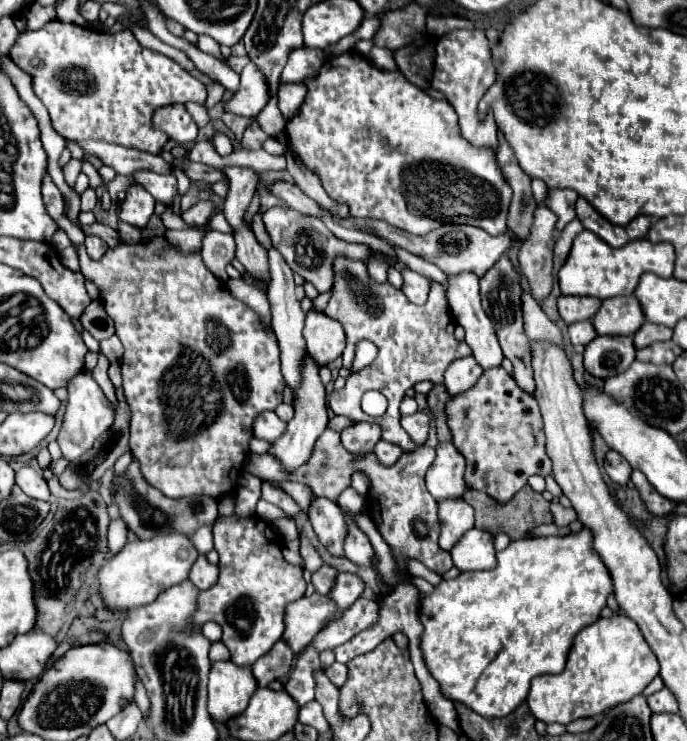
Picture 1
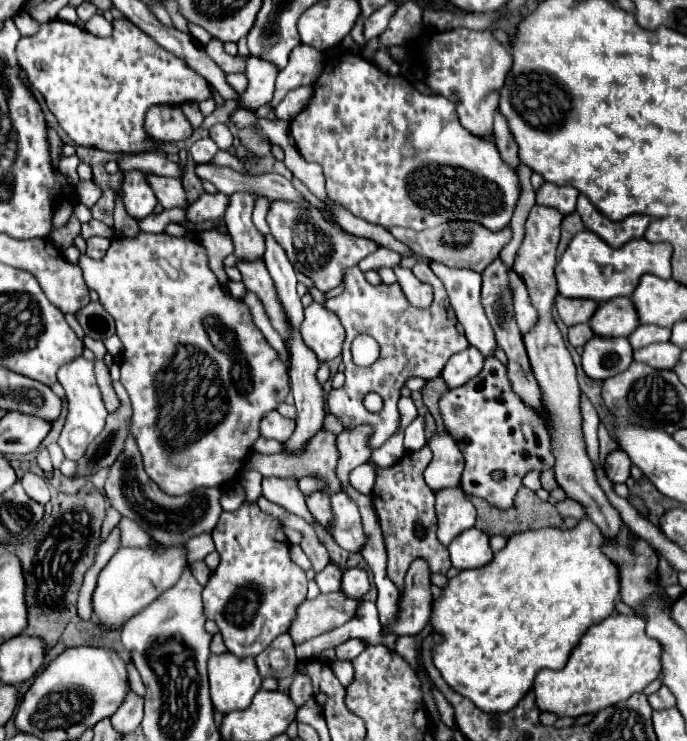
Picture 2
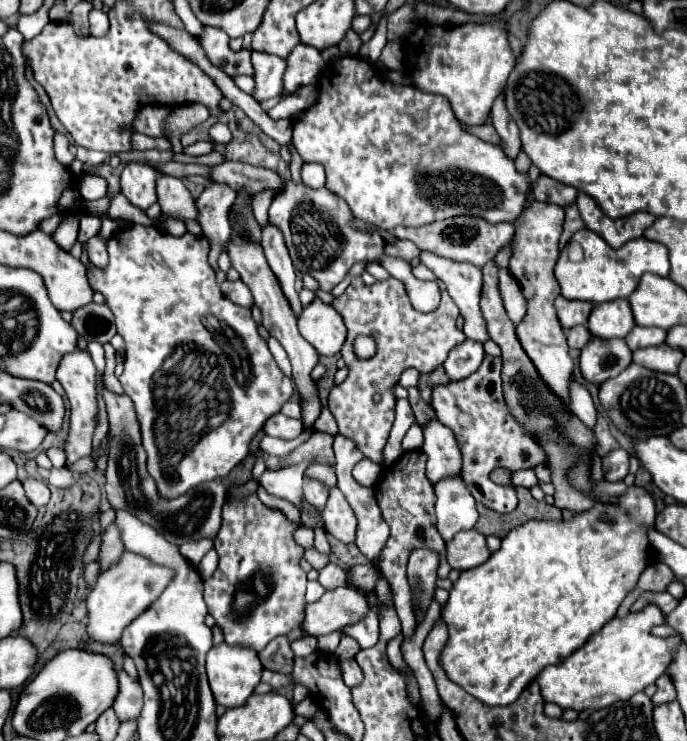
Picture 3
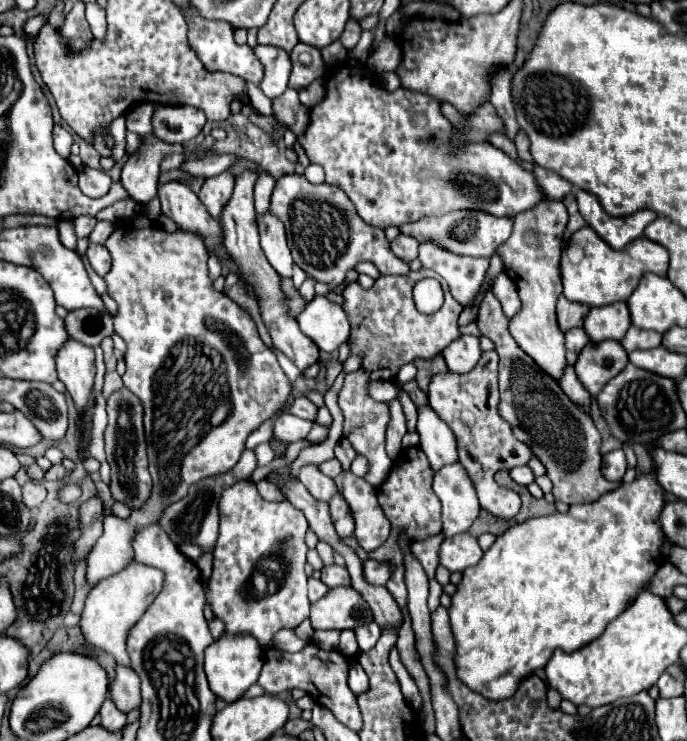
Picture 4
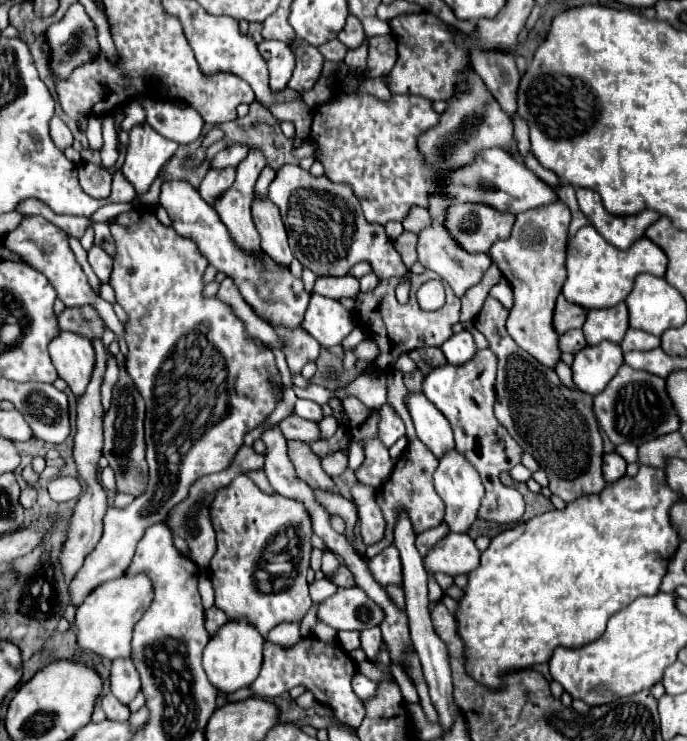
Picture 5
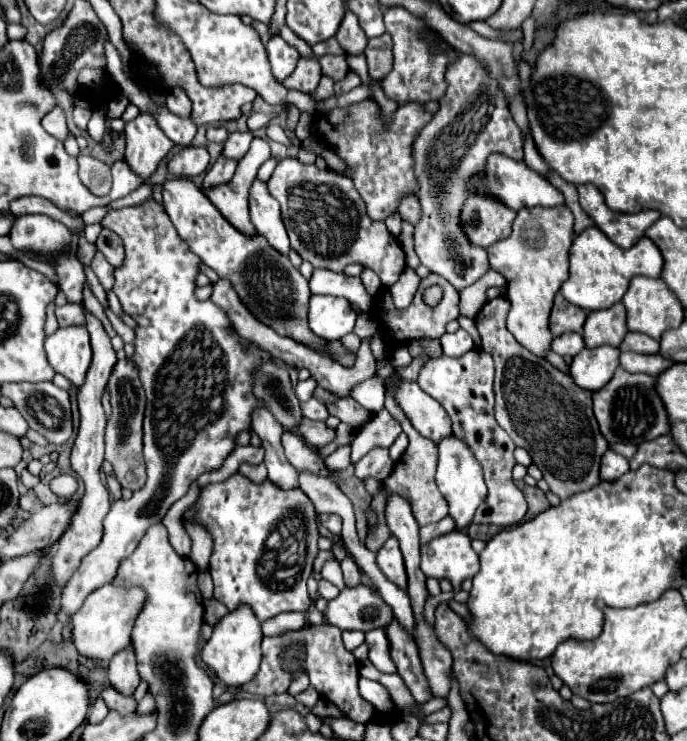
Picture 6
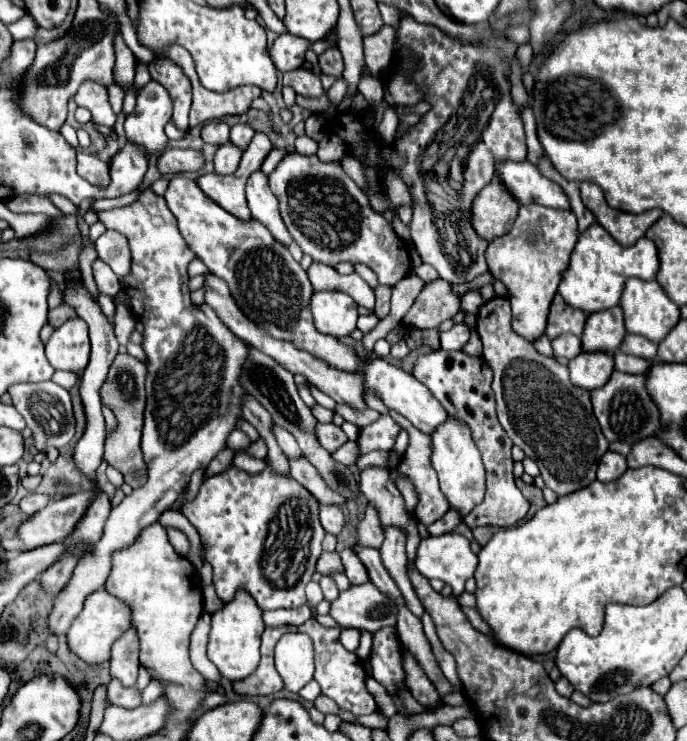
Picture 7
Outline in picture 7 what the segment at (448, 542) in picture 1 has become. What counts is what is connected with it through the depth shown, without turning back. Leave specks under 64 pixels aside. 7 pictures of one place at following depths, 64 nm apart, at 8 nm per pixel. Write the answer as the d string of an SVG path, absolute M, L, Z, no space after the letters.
M448 418L438 432L432 436L434 452L432 452L432 466L438 472L440 490L450 502L450 508L454 508L460 518L468 516L474 506L478 506L484 500L486 482L484 482L484 468L482 460L478 456L478 448L474 448L474 442L470 440L470 430L464 424L458 424L458 420Z

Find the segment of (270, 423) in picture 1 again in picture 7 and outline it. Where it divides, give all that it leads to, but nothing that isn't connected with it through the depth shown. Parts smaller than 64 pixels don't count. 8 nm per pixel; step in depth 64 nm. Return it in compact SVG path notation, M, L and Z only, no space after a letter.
M316 424L314 428L314 434L318 438L318 442L328 450L328 452L334 452L334 448L340 448L348 438L346 434L342 432L342 428L334 426L334 424Z

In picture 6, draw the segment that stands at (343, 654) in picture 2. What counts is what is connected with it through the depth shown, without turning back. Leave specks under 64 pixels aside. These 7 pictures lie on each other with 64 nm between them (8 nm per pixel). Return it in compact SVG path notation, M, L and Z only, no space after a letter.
M342 632L342 640L344 640L346 648L352 652L354 648L358 648L364 642L364 632Z

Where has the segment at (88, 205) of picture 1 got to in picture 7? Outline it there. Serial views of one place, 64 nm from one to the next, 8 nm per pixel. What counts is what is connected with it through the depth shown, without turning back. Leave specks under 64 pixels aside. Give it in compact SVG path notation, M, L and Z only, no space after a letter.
M78 150L78 174L88 180L90 184L96 184L96 186L108 186L110 182L110 168L106 162L98 160L96 156L92 154L86 154L82 150Z

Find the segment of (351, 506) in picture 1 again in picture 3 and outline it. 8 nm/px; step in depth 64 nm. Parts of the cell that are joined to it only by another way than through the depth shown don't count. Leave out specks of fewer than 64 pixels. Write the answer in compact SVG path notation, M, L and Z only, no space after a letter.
M338 488L330 490L322 518L326 532L338 538L342 544L352 544L356 540L356 514Z

